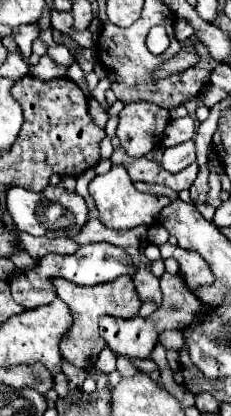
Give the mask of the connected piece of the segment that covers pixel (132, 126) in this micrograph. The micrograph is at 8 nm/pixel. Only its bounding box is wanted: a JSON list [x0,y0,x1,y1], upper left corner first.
[117,100,169,158]

